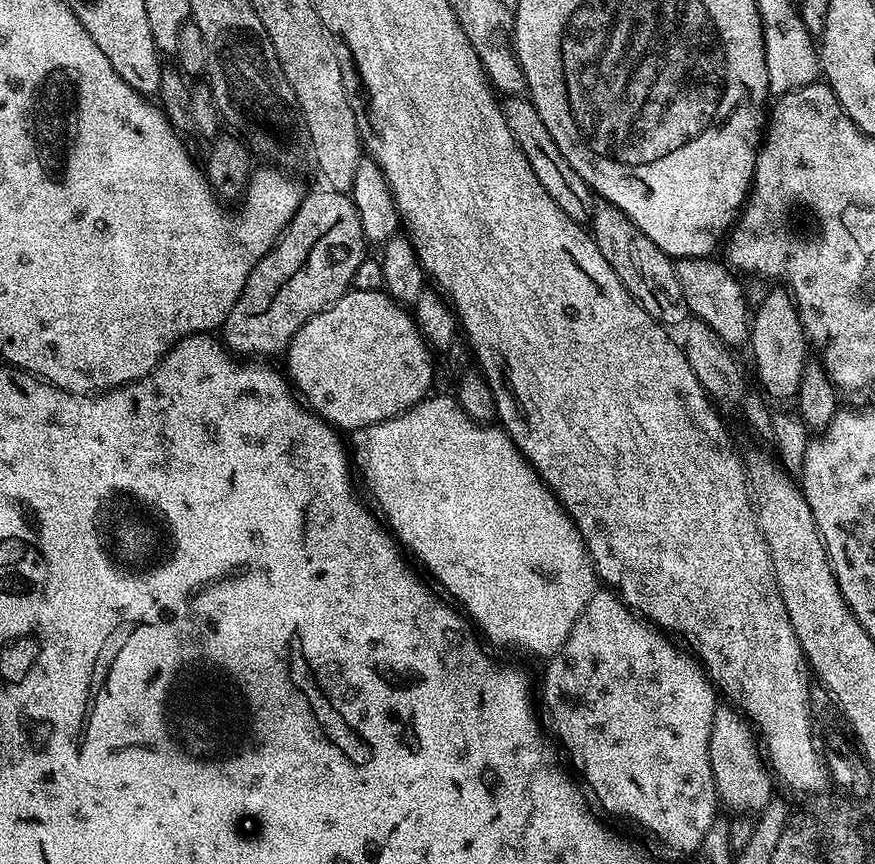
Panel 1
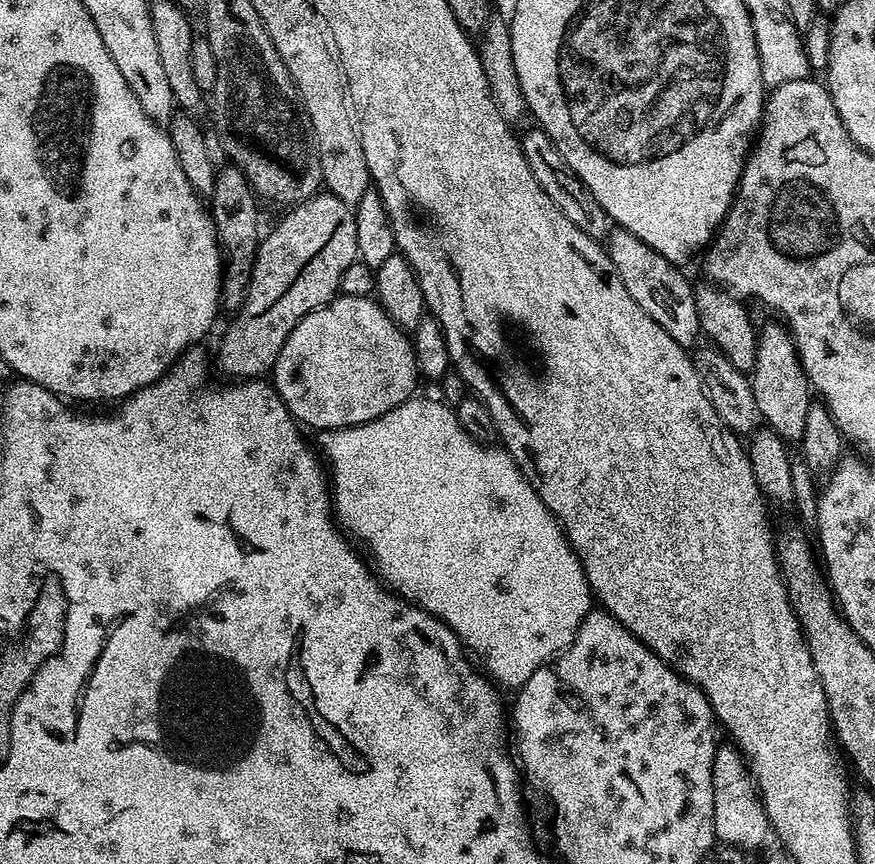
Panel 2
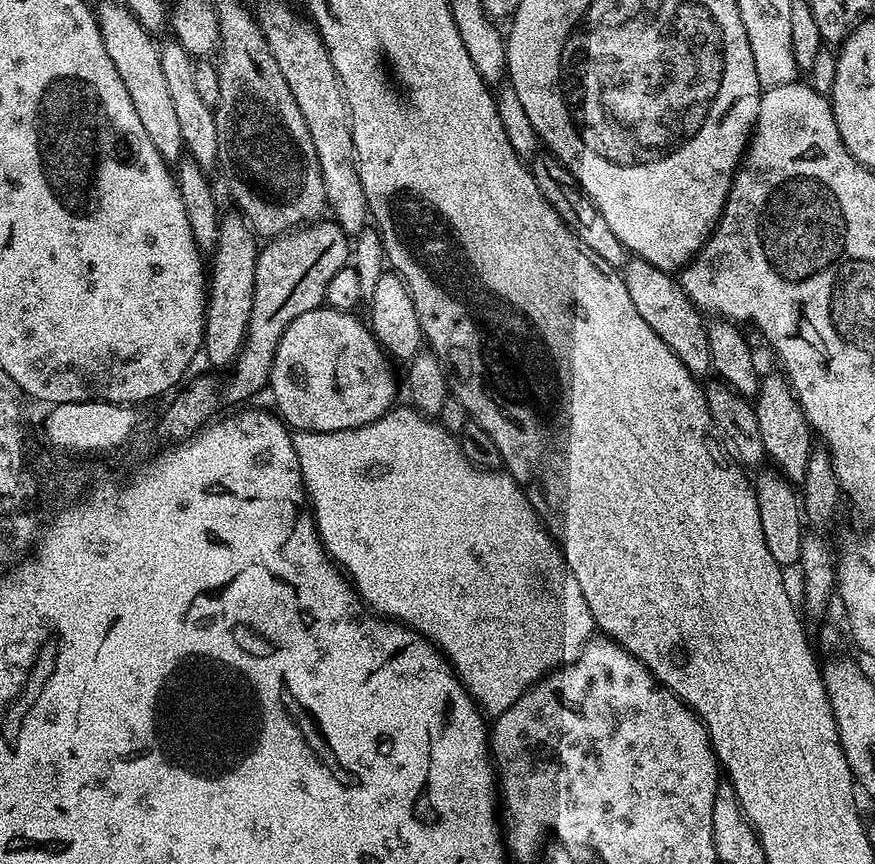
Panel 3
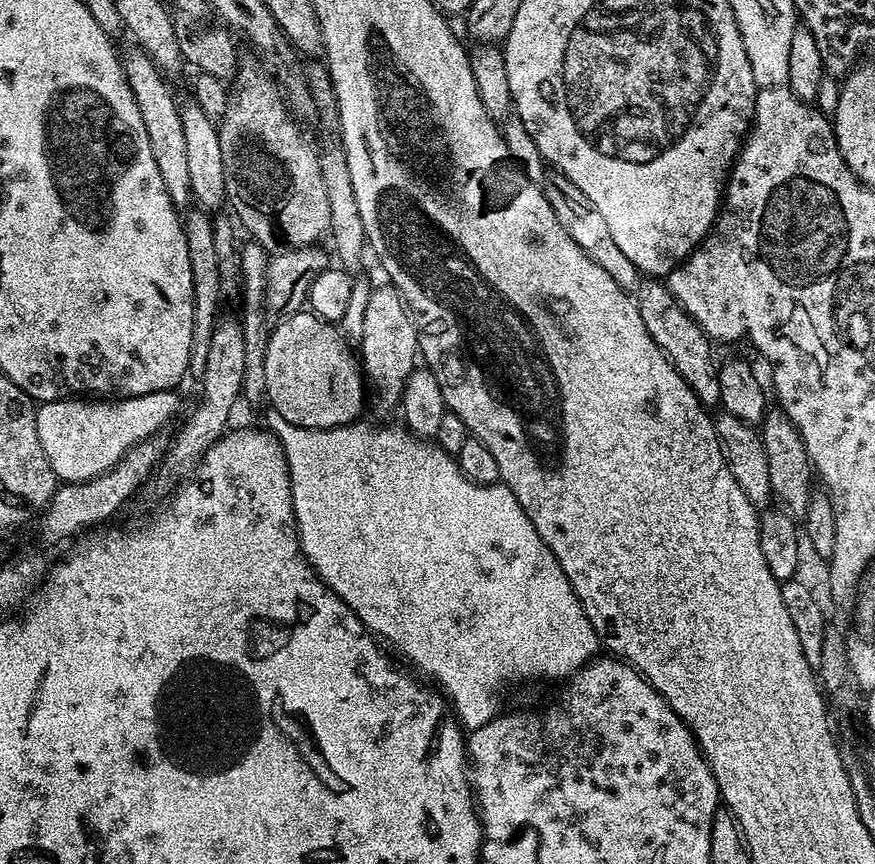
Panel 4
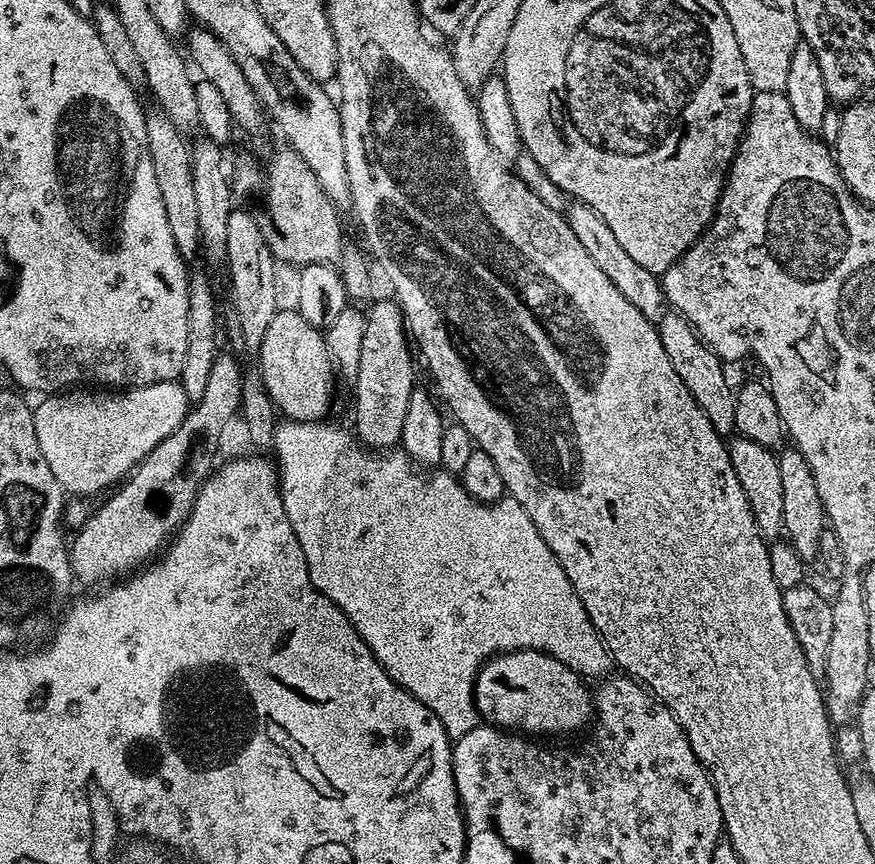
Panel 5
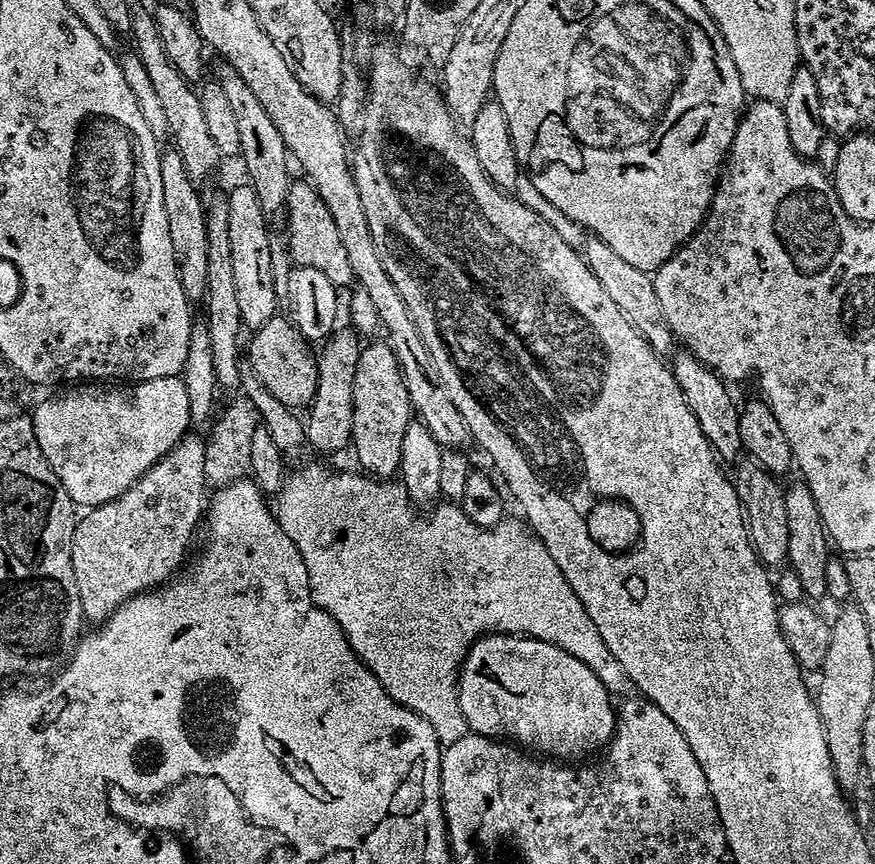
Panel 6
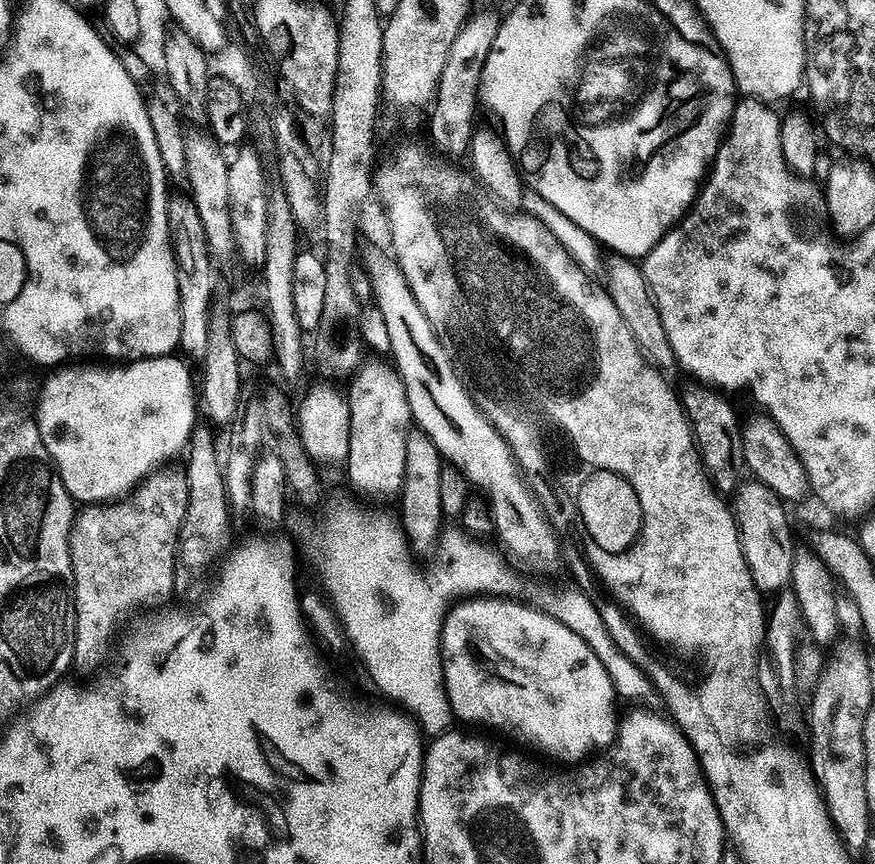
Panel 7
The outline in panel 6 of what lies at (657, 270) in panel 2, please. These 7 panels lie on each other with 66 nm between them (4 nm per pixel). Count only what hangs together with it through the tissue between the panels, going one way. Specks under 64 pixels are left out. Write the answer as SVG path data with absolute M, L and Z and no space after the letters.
M687 350L673 351L670 356L670 367L678 386L682 386L686 406L690 406L694 418L698 418L698 426L702 426L702 434L706 434L717 457L724 462L732 459L735 461L742 452L738 434L740 408L732 401L732 396L724 385L727 384L725 377L719 376L714 369L703 364L693 352Z

